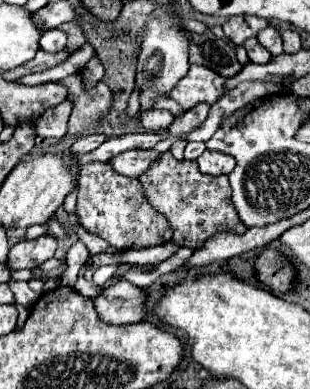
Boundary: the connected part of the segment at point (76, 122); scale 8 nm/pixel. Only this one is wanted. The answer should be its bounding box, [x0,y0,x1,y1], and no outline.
[60,73,112,137]

